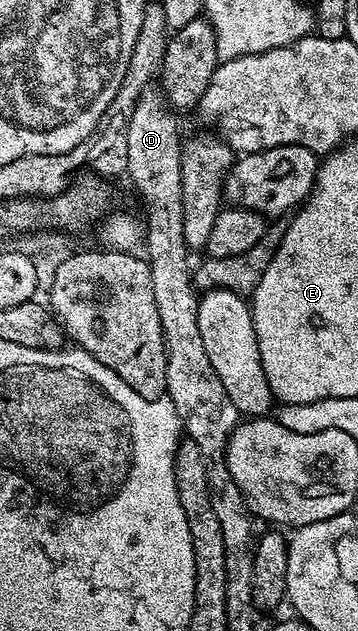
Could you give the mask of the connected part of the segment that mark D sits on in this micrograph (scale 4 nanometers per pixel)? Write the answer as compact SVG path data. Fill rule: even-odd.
M148 87L139 97L134 113L127 125L125 138L124 160L126 170L136 186L140 200L144 206L146 220L144 219L144 245L148 248L146 261L150 268L150 284L154 288L154 304L158 304L158 320L162 320L162 332L166 344L166 384L168 389L166 397L174 404L180 417L183 433L198 444L198 448L206 456L219 455L232 429L241 421L242 415L231 403L222 381L215 375L214 368L210 366L209 357L202 346L201 333L198 332L198 294L194 289L194 278L184 265L188 262L189 247L183 232L183 206L181 200L181 141L176 134L175 115L167 108L163 95L155 88Z

